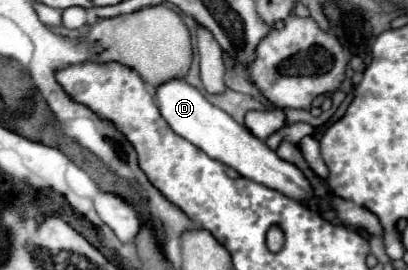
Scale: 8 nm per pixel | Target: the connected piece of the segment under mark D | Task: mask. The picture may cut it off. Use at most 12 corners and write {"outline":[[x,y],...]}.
{"outline":[[185,79],[155,89],[169,127],[291,199],[305,175]]}

